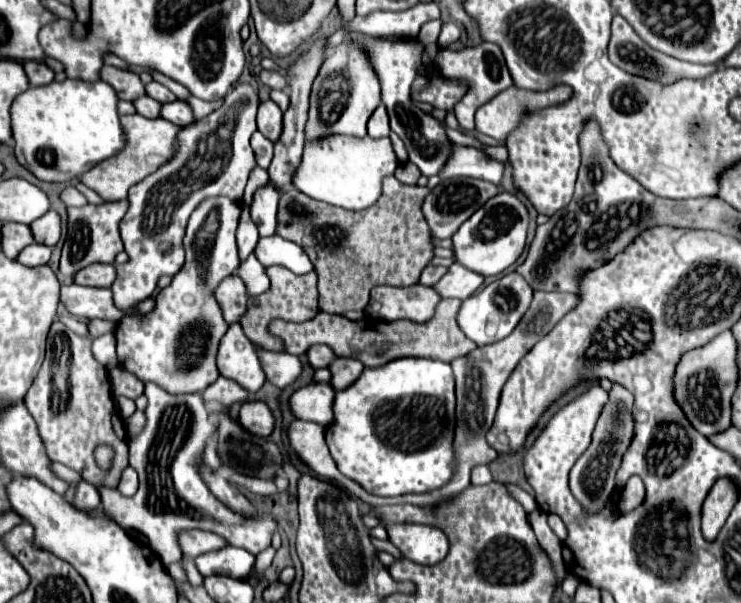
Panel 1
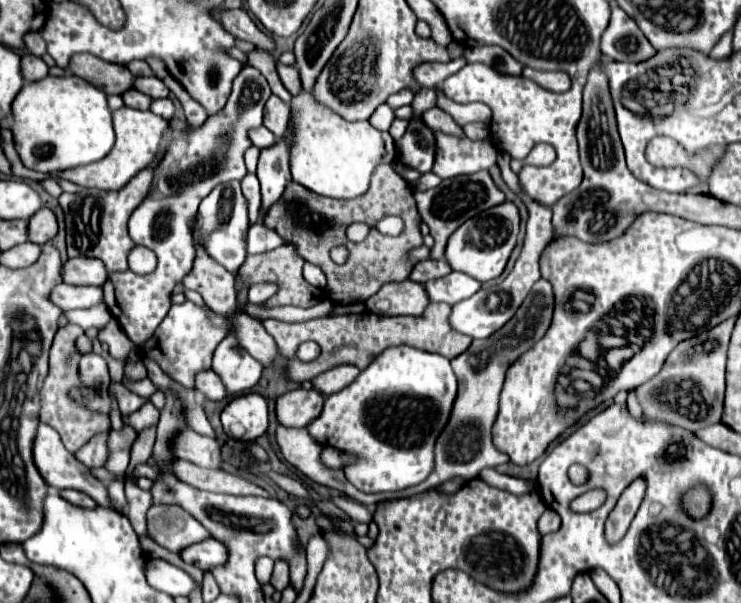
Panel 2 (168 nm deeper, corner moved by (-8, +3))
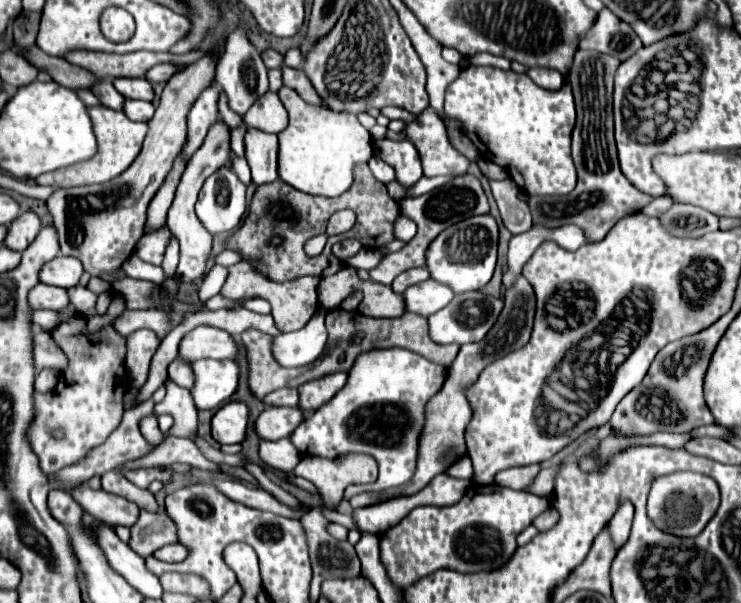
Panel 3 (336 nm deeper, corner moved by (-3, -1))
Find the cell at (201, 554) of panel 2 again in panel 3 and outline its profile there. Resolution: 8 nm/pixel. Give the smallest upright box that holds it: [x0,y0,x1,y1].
[154,544,188,562]

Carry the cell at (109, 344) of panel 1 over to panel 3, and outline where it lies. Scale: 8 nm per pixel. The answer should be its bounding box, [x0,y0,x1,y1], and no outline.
[34,328,68,370]

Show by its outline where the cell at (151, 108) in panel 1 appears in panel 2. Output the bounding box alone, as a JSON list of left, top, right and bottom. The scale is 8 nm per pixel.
[121,90,151,110]

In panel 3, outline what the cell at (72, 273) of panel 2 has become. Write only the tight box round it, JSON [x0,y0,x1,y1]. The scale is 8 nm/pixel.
[40,256,84,288]

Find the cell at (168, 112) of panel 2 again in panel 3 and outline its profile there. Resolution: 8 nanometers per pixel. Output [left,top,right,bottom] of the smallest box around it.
[124,100,154,122]

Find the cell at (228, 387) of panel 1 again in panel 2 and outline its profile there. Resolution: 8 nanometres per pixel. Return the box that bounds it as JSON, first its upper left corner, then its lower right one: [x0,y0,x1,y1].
[195,370,227,400]

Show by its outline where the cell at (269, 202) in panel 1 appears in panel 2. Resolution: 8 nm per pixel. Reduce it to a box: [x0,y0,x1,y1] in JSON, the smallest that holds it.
[257,138,291,212]

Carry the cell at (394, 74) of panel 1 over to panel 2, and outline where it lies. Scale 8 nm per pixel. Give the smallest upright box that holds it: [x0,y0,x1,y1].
[395,120,435,174]

